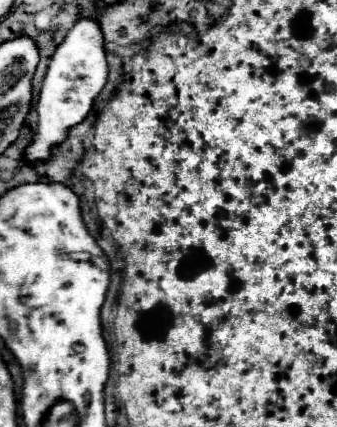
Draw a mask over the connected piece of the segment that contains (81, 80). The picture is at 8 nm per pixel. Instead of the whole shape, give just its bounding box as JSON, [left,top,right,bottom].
[25,17,107,163]

